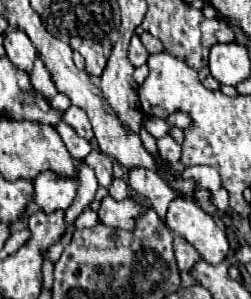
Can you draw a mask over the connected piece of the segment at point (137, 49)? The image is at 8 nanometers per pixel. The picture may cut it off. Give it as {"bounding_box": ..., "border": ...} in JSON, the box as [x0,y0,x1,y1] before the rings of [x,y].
{"bounding_box":[128,34,148,66],"border":[[[136,34],[132,36],[130,46],[128,46],[128,60],[130,60],[134,66],[142,66],[142,64],[146,64],[146,60],[148,60],[148,52],[146,52],[146,48],[142,46],[142,42],[140,42],[140,38],[138,38]]]}

